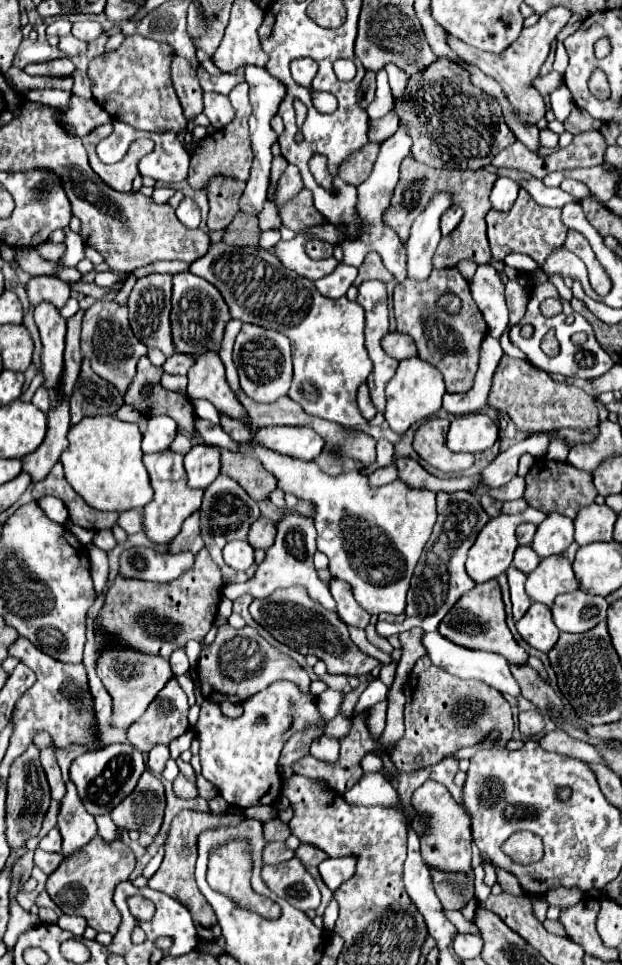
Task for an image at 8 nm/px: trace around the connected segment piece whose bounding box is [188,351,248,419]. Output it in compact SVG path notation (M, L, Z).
M214 351L200 355L188 369L188 397L208 399L220 413L236 419L248 419L244 407L230 391L224 377L224 363Z

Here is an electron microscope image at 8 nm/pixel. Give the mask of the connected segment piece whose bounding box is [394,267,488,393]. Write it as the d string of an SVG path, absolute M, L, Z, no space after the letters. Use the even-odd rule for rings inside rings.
M456 267L434 269L424 283L416 283L412 279L398 283L394 289L394 315L398 331L410 335L416 341L418 357L440 369L448 393L466 393L472 389L474 375L478 371L480 343L488 333L488 325L484 323L484 317L470 295L468 281ZM446 289L458 293L462 299L462 309L458 315L448 315L436 307L438 295Z

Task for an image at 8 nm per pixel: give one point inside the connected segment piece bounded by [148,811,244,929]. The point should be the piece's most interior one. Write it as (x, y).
(176, 874)

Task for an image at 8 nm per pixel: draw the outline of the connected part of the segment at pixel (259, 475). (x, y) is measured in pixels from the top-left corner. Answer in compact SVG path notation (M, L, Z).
M220 451L220 473L232 477L254 501L266 499L270 491L276 487L276 477L264 469L264 465L254 455L244 453L232 453L232 451Z

